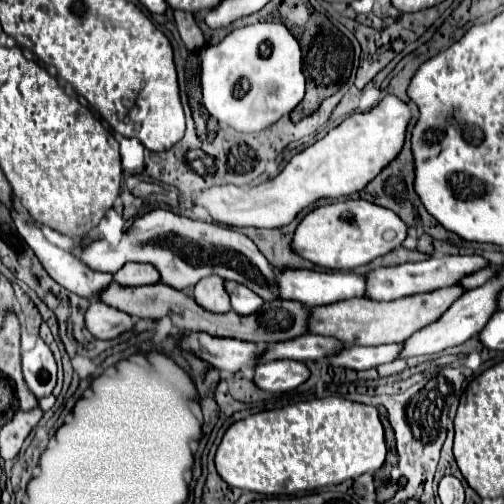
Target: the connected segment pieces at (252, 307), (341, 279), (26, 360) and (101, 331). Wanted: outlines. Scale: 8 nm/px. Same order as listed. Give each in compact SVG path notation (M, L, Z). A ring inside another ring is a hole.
M226 280L226 292L230 294L230 300L232 300L232 310L236 310L238 314L254 314L262 304L264 300L254 294L250 288L238 284L238 282L230 282Z
M282 268L276 272L278 294L284 300L296 300L306 306L322 306L332 304L346 298L362 298L364 296L364 276L354 272L316 272L316 270L298 270L298 268Z
M40 338L32 350L22 354L22 372L24 382L36 400L52 394L56 386L56 360Z
M90 302L90 308L86 312L86 328L100 340L112 340L128 330L134 328L132 316L126 312L114 310L112 306L106 306L104 302Z

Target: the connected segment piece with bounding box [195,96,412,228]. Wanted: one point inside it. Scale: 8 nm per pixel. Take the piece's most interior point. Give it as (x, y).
(349, 156)

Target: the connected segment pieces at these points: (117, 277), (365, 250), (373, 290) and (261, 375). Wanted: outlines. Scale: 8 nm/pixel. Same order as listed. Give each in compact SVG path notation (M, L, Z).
M126 264L114 274L114 282L122 286L146 286L160 282L160 274L150 264Z
M356 198L318 206L312 212L308 212L294 232L292 250L304 260L310 260L312 264L322 268L354 270L372 262L378 256L388 254L390 250L400 246L404 238L406 224L392 210Z
M434 256L416 264L378 268L366 274L366 298L384 302L384 300L394 300L394 298L404 298L410 294L424 294L424 292L438 290L444 286L454 286L462 276L484 268L486 264L488 262L482 256Z
M296 360L262 362L254 368L252 382L266 392L288 392L306 382L310 376L306 364Z

